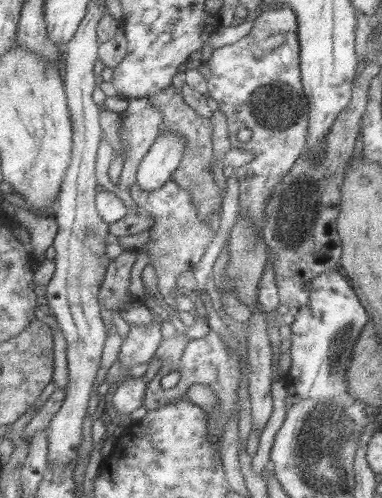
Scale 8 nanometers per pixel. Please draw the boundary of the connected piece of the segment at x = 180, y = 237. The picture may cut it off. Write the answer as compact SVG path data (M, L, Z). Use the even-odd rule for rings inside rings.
M174 179L169 181L163 189L153 191L153 193L145 191L139 183L130 192L141 210L157 218L157 225L152 231L152 238L147 249L151 253L151 264L157 269L158 291L170 307L179 311L180 308L173 296L173 291L179 285L177 279L181 273L191 273L195 265L203 261L207 249L213 245L215 229L199 218L200 210L193 194L179 186Z

